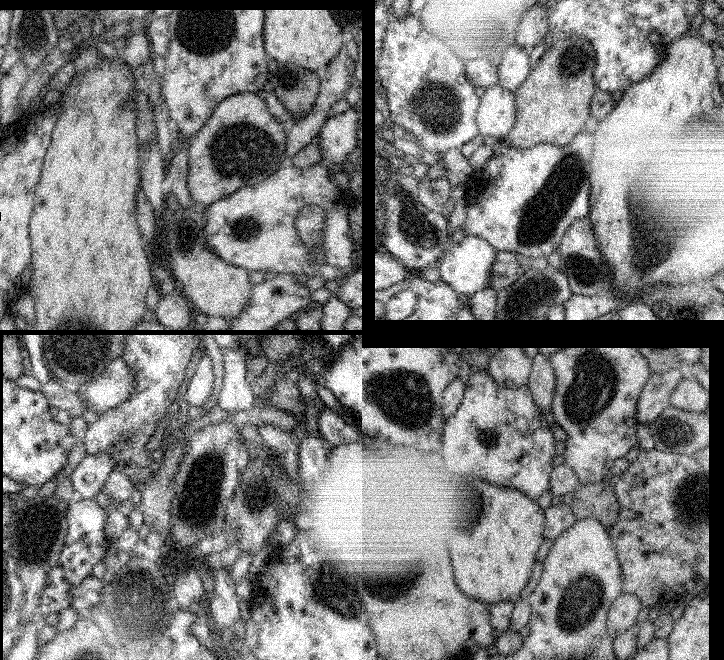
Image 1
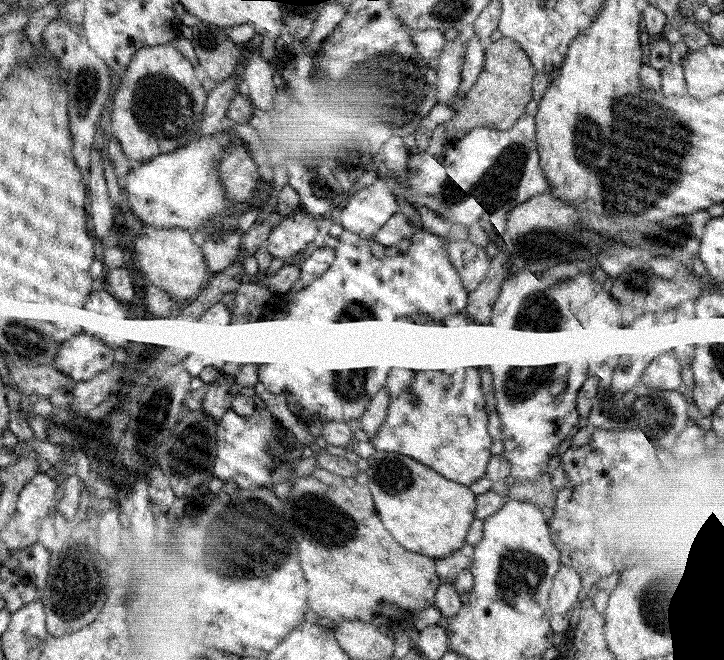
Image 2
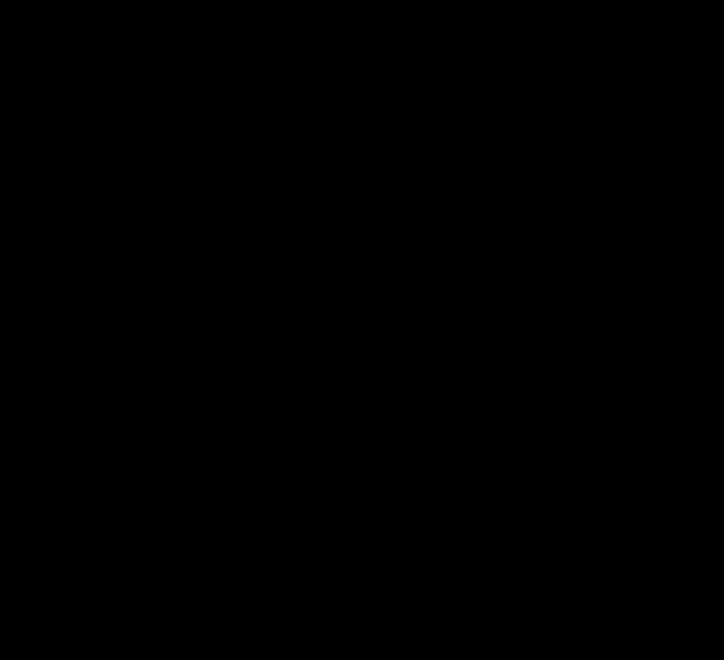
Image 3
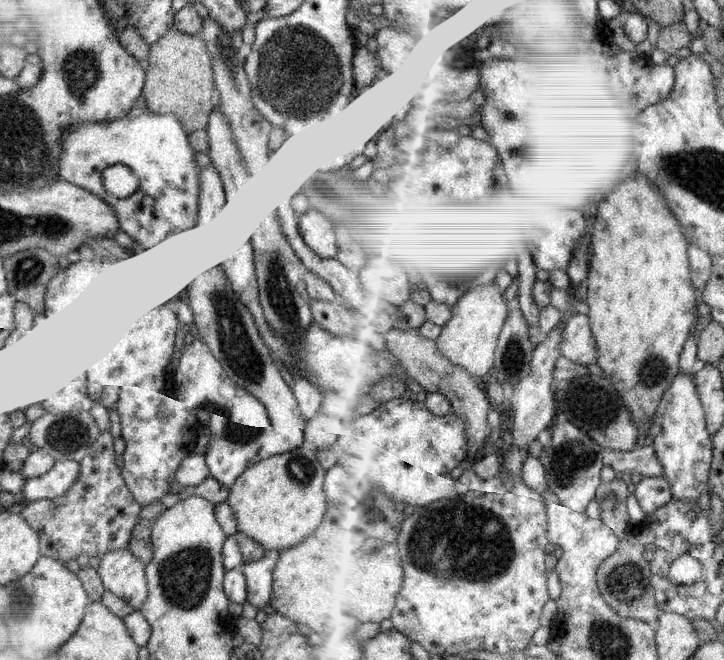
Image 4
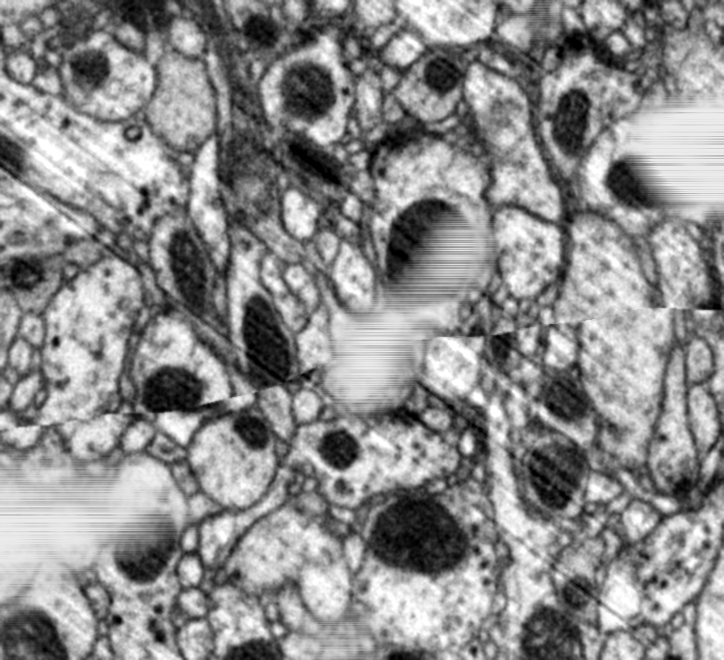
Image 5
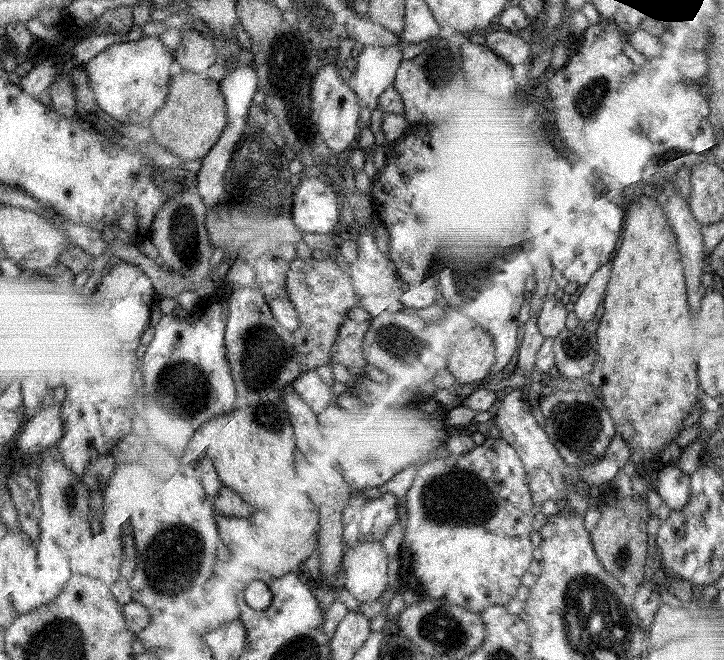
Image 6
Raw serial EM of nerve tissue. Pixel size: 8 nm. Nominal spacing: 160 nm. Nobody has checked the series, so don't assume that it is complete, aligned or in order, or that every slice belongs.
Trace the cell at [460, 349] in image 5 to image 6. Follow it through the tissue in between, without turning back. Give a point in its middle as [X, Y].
[473, 360]

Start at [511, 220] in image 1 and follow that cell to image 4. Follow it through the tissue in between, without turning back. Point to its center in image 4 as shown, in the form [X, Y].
[156, 147]

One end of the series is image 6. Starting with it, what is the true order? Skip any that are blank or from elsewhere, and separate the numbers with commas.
6, 5, 4, 2, 1

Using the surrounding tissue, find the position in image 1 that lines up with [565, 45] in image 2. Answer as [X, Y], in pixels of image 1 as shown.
[632, 50]

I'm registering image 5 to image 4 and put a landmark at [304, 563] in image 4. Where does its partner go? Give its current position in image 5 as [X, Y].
[261, 544]

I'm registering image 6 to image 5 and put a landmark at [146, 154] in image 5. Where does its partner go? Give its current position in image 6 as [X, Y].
[154, 165]

